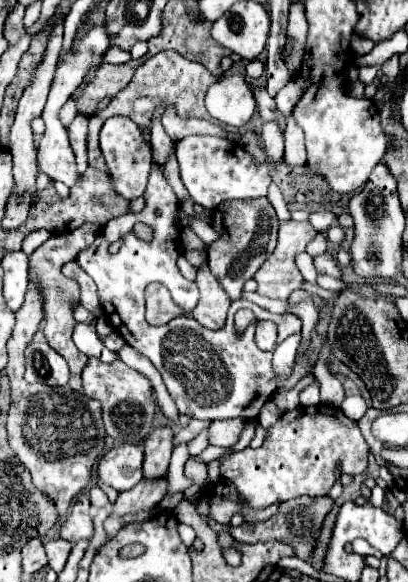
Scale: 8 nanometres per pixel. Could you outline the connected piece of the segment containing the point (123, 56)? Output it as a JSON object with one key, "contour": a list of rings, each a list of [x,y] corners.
{"contour":[[[111,47],[111,51],[107,51],[105,63],[127,63],[129,59],[131,59],[129,51],[125,51],[121,47]]]}

